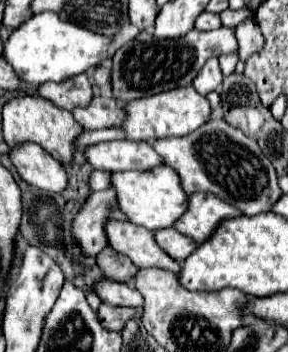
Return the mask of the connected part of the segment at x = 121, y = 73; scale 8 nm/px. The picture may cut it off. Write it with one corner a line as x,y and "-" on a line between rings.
219,27
215,31
189,31
179,39
157,39
149,33
139,33
133,41
113,55
113,95
117,99
139,99
145,95
163,93
175,87
187,87
209,57
219,57
237,51
235,29

